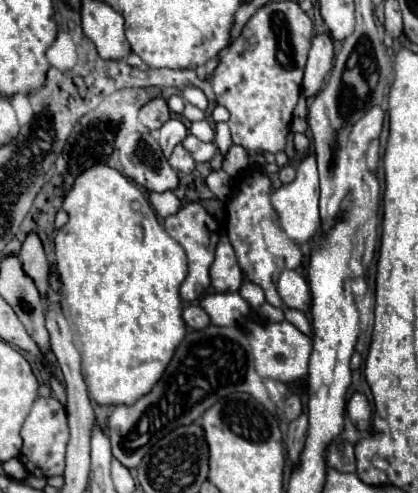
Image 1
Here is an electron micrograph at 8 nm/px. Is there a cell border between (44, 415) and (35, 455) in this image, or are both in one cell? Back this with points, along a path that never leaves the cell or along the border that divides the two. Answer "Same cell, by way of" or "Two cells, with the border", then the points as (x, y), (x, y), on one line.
Same cell, by way of (45, 435)

